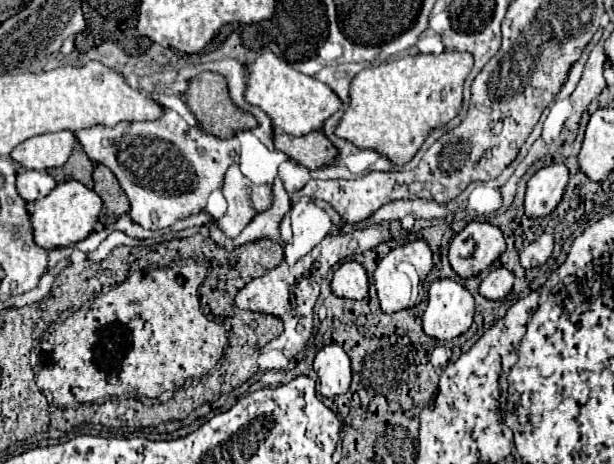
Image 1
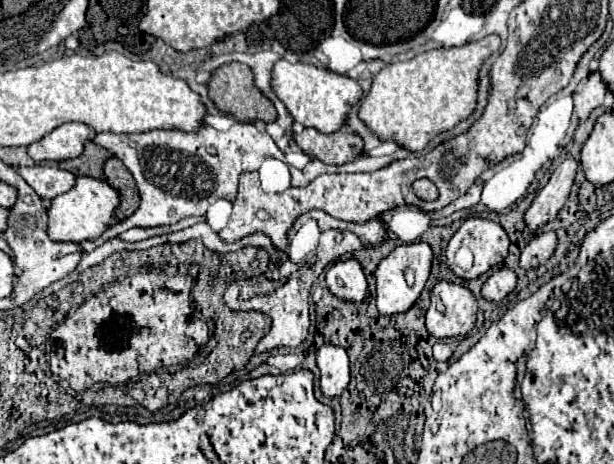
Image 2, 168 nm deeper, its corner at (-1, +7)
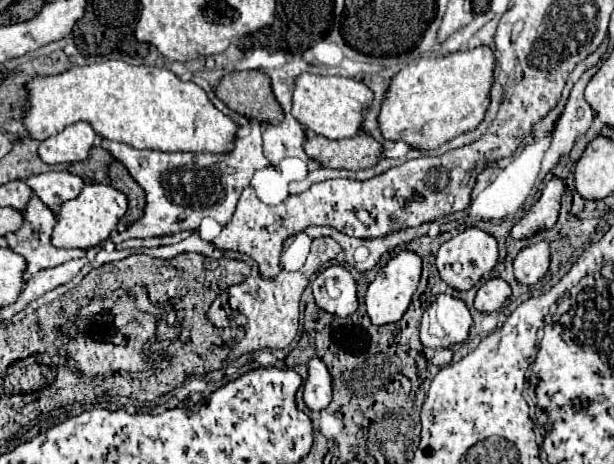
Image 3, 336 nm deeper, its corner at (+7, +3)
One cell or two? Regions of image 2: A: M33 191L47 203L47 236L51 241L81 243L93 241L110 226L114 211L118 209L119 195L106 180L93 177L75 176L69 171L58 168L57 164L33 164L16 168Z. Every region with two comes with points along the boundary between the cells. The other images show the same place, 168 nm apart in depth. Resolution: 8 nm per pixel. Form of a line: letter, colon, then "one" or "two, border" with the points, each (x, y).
A: two, border (76, 176), (74, 183), (67, 190), (48, 202)

